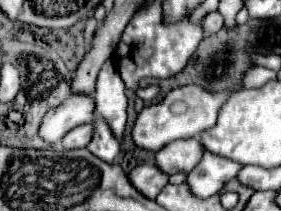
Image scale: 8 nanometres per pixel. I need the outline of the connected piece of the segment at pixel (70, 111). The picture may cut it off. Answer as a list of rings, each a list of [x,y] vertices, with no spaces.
[[[72,94],[60,106],[56,106],[44,114],[40,128],[38,128],[38,136],[48,144],[56,144],[56,142],[60,142],[64,132],[68,132],[80,124],[92,122],[92,116],[94,116],[92,96],[82,96],[82,94],[74,96]]]

